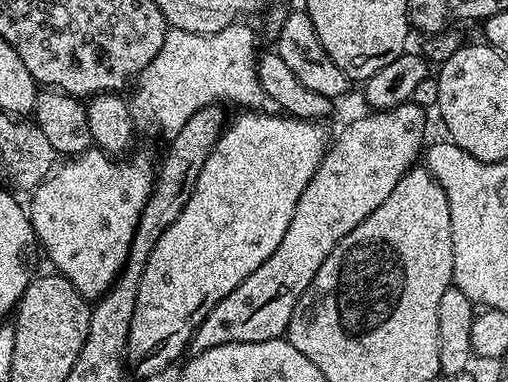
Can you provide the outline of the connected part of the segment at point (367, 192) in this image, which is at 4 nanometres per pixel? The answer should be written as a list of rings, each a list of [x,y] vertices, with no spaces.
[[[414,101],[403,102],[400,106],[394,106],[388,110],[367,112],[364,118],[355,118],[339,135],[334,135],[333,141],[327,147],[327,153],[323,155],[317,172],[305,184],[305,192],[301,192],[301,200],[297,200],[297,208],[293,208],[293,220],[289,220],[289,228],[285,228],[285,236],[281,244],[277,244],[277,252],[257,268],[225,300],[221,300],[201,320],[197,332],[191,337],[190,349],[196,354],[205,352],[209,348],[217,348],[221,344],[230,342],[260,342],[261,340],[273,340],[284,337],[287,333],[287,325],[293,316],[293,308],[297,308],[297,300],[313,284],[313,276],[317,276],[317,268],[325,264],[329,252],[337,248],[337,244],[361,220],[365,220],[383,201],[389,197],[389,192],[397,188],[397,180],[405,176],[411,167],[420,161],[425,150],[423,137],[427,134],[427,118],[424,107],[416,106]]]

